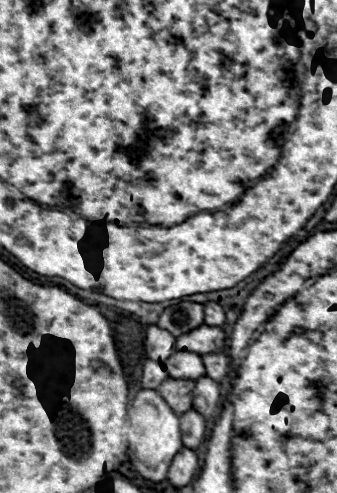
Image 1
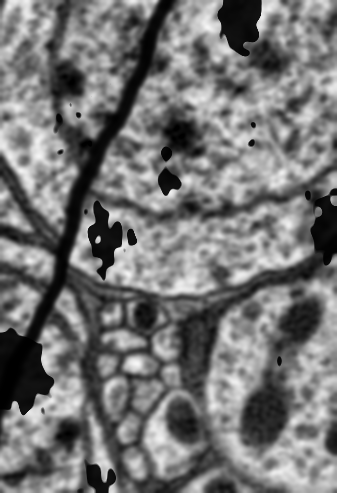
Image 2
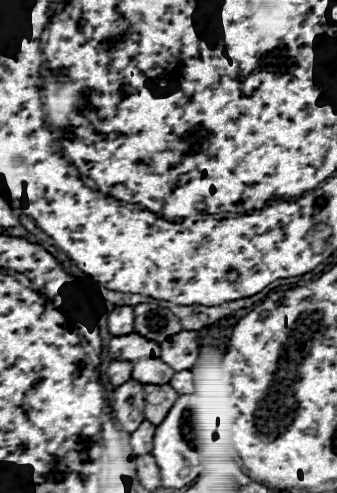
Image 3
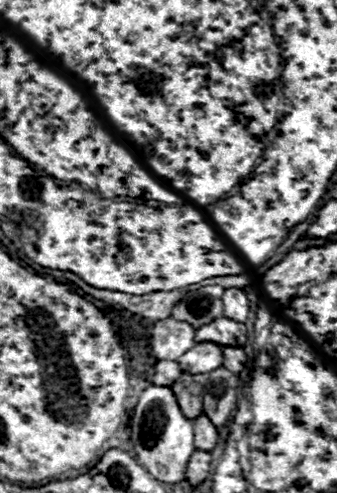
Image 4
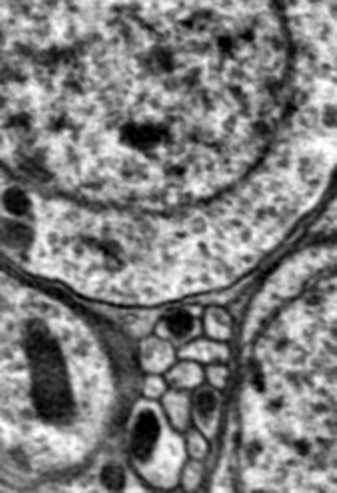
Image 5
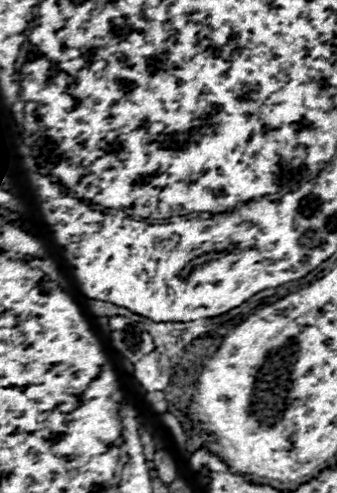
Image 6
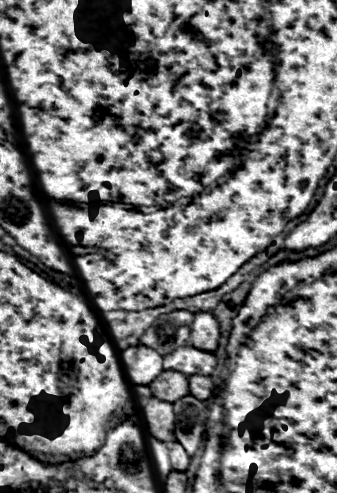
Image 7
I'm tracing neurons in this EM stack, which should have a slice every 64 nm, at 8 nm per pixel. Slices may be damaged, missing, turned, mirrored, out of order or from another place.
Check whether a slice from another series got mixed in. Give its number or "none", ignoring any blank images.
none

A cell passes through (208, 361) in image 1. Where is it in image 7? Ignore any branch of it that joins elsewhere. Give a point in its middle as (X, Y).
(201, 386)

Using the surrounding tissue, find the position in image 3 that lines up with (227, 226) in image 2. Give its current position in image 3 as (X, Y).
(240, 232)

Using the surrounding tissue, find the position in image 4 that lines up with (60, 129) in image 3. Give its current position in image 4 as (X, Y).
(266, 138)

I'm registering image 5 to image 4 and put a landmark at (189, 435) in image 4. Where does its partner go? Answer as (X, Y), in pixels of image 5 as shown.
(180, 443)

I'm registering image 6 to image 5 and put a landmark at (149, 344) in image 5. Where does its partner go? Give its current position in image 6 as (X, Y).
(158, 358)

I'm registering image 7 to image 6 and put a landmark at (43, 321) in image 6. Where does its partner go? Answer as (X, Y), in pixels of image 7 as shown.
(293, 335)

